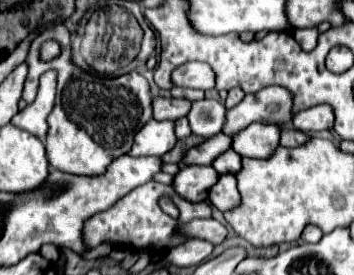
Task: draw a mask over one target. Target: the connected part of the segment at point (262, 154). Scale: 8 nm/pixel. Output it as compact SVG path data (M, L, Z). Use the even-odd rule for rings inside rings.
M250 123L246 129L232 135L232 149L242 157L266 159L274 153L280 141L280 127L268 123Z

